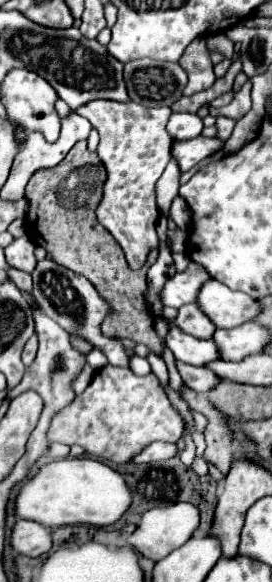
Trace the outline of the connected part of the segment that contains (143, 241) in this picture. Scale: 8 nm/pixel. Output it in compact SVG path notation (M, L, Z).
M95 99L75 109L75 113L87 117L101 137L97 155L107 169L107 183L103 201L97 207L97 219L117 239L129 267L141 269L145 265L147 253L159 247L155 231L159 219L159 209L155 205L155 183L171 161L173 137L165 129L171 109L149 109L133 101L119 103L109 99Z

